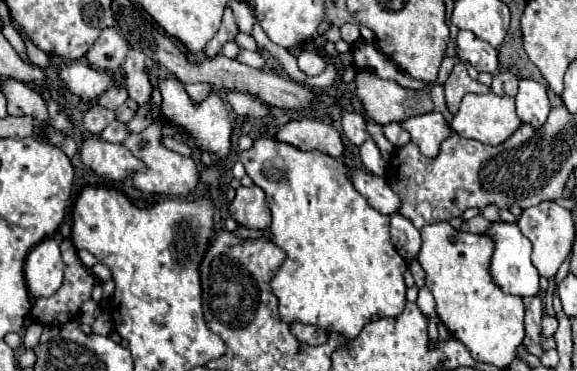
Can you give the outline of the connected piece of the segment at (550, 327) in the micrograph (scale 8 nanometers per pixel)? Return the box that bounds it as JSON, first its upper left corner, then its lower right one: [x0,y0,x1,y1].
[542,315,558,339]

